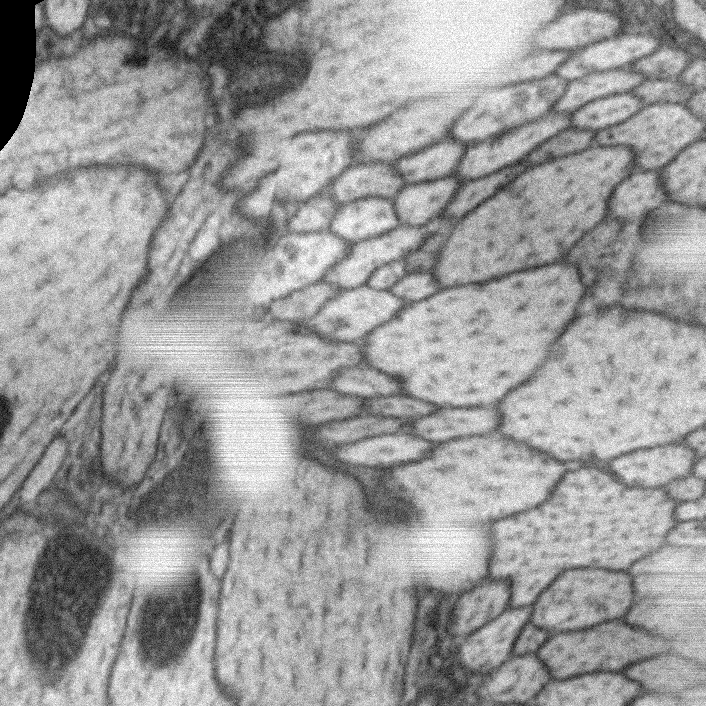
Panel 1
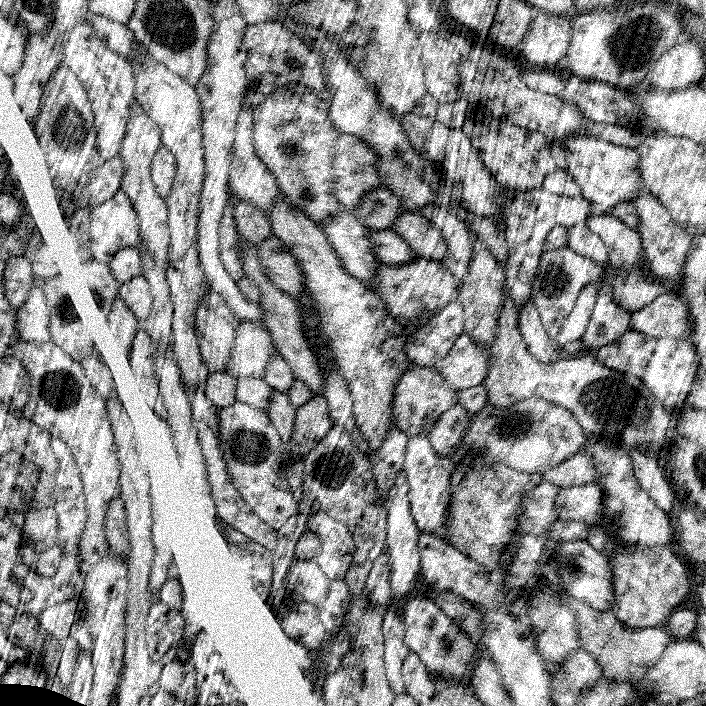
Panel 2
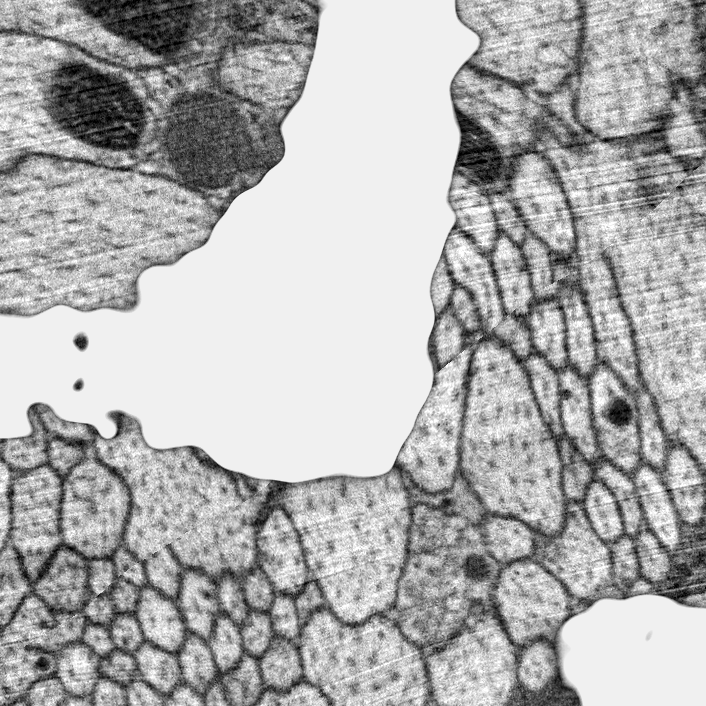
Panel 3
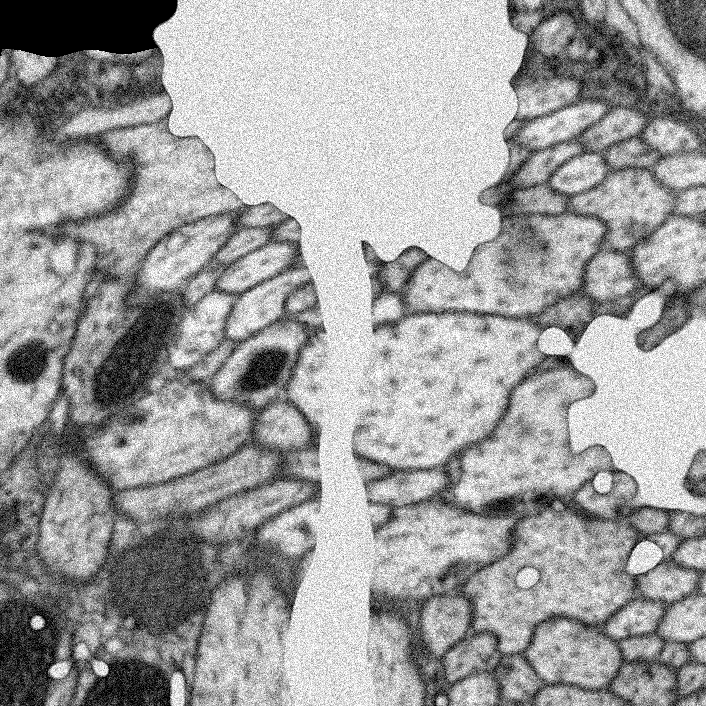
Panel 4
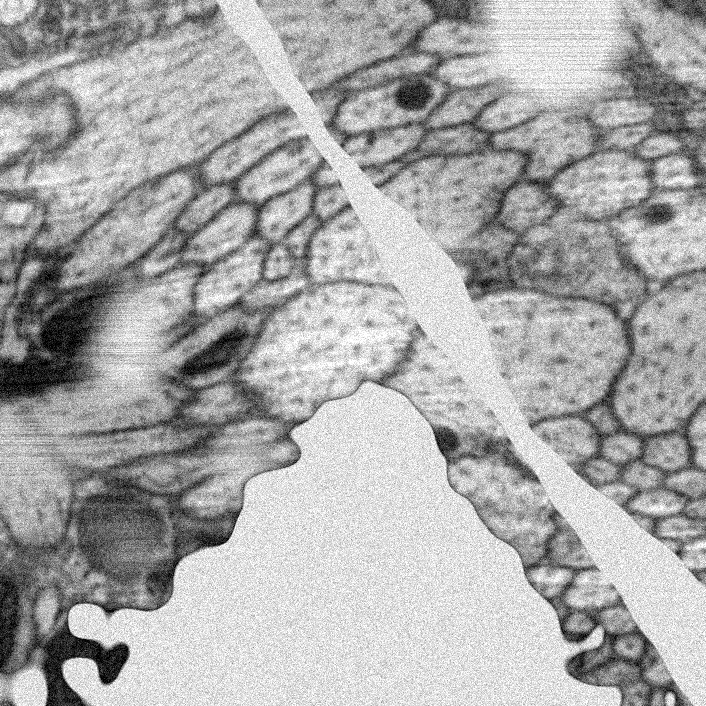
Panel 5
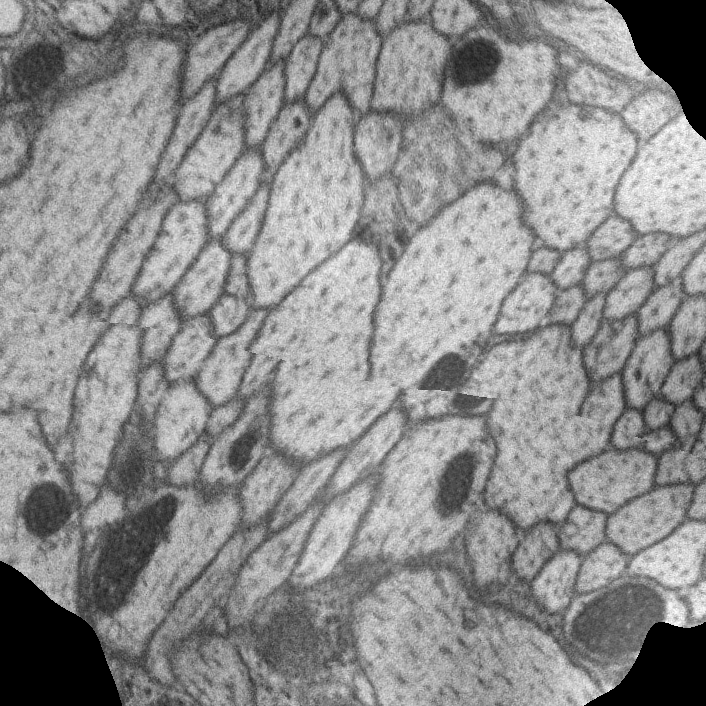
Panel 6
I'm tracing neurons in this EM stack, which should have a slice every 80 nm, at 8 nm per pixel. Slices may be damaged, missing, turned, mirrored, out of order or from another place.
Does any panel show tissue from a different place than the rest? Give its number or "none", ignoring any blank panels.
2

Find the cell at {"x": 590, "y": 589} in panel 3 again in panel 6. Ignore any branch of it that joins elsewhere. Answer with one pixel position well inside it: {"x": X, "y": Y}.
{"x": 348, "y": 55}

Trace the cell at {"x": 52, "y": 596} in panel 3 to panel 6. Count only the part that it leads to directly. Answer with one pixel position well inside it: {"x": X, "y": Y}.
{"x": 689, "y": 463}

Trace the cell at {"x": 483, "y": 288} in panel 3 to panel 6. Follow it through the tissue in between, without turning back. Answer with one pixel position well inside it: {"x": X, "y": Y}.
{"x": 218, "y": 381}

